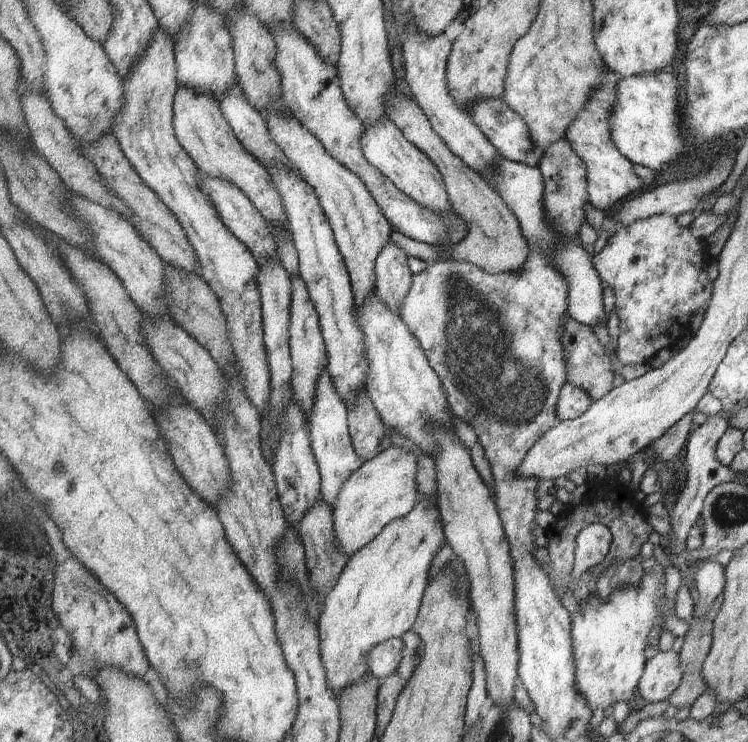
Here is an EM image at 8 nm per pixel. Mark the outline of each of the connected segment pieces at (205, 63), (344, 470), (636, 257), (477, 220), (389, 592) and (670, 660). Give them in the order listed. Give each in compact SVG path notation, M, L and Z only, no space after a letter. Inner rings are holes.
M194 2L190 24L175 39L178 81L180 86L190 87L199 94L208 94L221 102L237 84L234 38L224 18L205 2Z
M327 369L323 371L318 382L315 406L310 422L310 437L312 438L312 449L322 475L322 500L334 510L338 504L343 485L362 468L364 462L354 449L354 442L350 433L349 410L341 400L333 378Z
M660 214L619 229L600 252L593 255L594 267L616 297L620 334L615 353L622 366L647 363L660 350L678 346L691 334L689 324L692 324L692 318L706 310L710 304L709 296L712 296L711 282L705 278L707 254L701 248L701 242L691 234L689 226L679 226L675 215Z
M400 93L390 94L386 111L403 134L439 167L439 172L444 178L444 187L454 206L454 212L462 217L468 228L466 237L453 246L451 252L437 251L436 245L417 242L397 230L394 231L392 242L404 250L407 256L424 260L429 265L443 258L453 258L473 263L492 275L523 271L531 244L522 233L522 224L518 216L511 210L502 195L485 178L477 174L477 171L471 170L461 158L447 148L447 143L431 126L430 119L413 97L408 98Z
M420 496L418 505L413 509L411 514L408 514L405 518L398 518L397 521L390 522L390 524L382 530L382 533L379 534L373 542L370 542L369 545L359 549L353 556L351 556L351 559L344 568L343 574L339 577L338 583L335 585L334 590L326 596L323 606L321 606L322 613L320 619L318 620L321 638L320 650L322 653L323 664L326 667L328 685L330 686L330 689L334 690L337 694L339 694L339 696L341 696L341 693L343 693L346 689L357 685L359 681L363 681L370 674L371 651L373 651L378 645L384 643L386 640L395 637L402 637L406 632L413 630L415 623L418 621L418 616L423 604L423 597L425 596L427 587L431 582L430 570L434 562L434 558L439 552L439 549L442 549L443 545L447 545L446 534L436 500Z
M671 650L661 651L646 665L639 688L647 702L661 702L669 700L683 679L684 666L680 655Z

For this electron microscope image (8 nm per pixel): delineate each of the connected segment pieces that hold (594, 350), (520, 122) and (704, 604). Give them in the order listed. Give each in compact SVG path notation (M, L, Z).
M568 316L564 325L562 341L566 354L567 383L583 387L595 401L605 398L614 389L615 370L608 351L599 342L599 338L593 332L593 327L581 324L573 317Z
M482 99L470 105L467 110L469 110L475 124L485 133L485 136L505 159L523 163L530 167L540 166L544 150L531 140L532 130L525 119L503 99Z
M705 561L694 570L691 580L695 581L695 586L699 595L699 600L694 606L694 616L712 615L709 605L719 594L722 594L725 585L725 568L715 561Z

